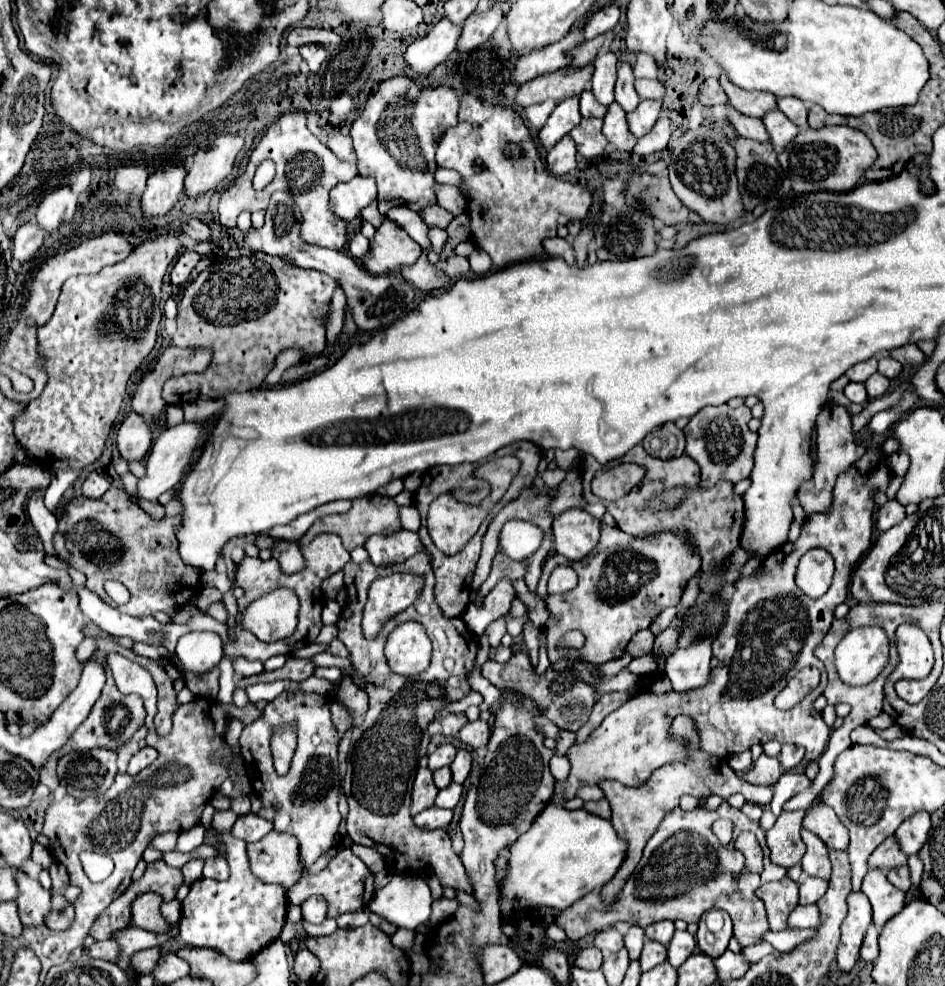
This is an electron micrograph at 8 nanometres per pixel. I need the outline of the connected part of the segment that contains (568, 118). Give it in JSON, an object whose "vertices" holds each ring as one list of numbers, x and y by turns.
{"vertices":[[570,97,568,101,560,101,552,115,548,117,546,125,540,129,538,139,546,149,552,149,564,135,568,135,578,123,582,115,578,113,578,97]]}

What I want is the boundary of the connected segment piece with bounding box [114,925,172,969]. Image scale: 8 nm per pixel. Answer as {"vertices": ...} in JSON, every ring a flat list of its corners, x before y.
{"vertices":[[134,925,122,929,120,933,114,935,114,939,120,943,120,949,122,949,122,959,116,965,120,965,122,969,128,969,128,959,132,953,146,949,146,947,160,947,170,937,172,937,170,933,152,933,152,931,134,927]]}

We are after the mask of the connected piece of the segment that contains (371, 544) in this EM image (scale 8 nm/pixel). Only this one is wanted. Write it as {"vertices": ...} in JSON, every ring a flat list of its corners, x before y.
{"vertices":[[400,531,396,537,370,537,366,551,370,553,370,561,376,567,388,567,396,563,404,563,408,557,422,551,422,541,418,533]]}

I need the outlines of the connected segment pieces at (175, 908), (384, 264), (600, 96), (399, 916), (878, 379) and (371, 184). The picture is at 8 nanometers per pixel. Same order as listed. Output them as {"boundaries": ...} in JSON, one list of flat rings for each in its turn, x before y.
{"boundaries":[[[176,899,166,901,162,905,162,915,168,923,178,923,180,921,180,901,176,901]],[[384,221,370,239,370,251,362,257,362,265,376,275,384,271,398,273,400,265,416,263,420,253,420,245,404,229,392,221]],[[602,53,592,59,594,75,592,75,592,93,602,105,610,105,614,101,614,83,618,59,614,53]],[[406,873,392,875,390,883,374,893,374,899,368,903,372,913,378,913,388,923,404,929,416,929,430,919,430,887,426,879,412,877]],[[874,373,872,377,868,377,868,381,864,383,866,385,866,391,868,391,868,397,870,399,876,399,880,395,884,395,890,387,890,379,888,377,882,377,880,373]],[[354,177,330,191,330,211,342,221,352,223,364,207,376,199,376,181,370,177]]]}

